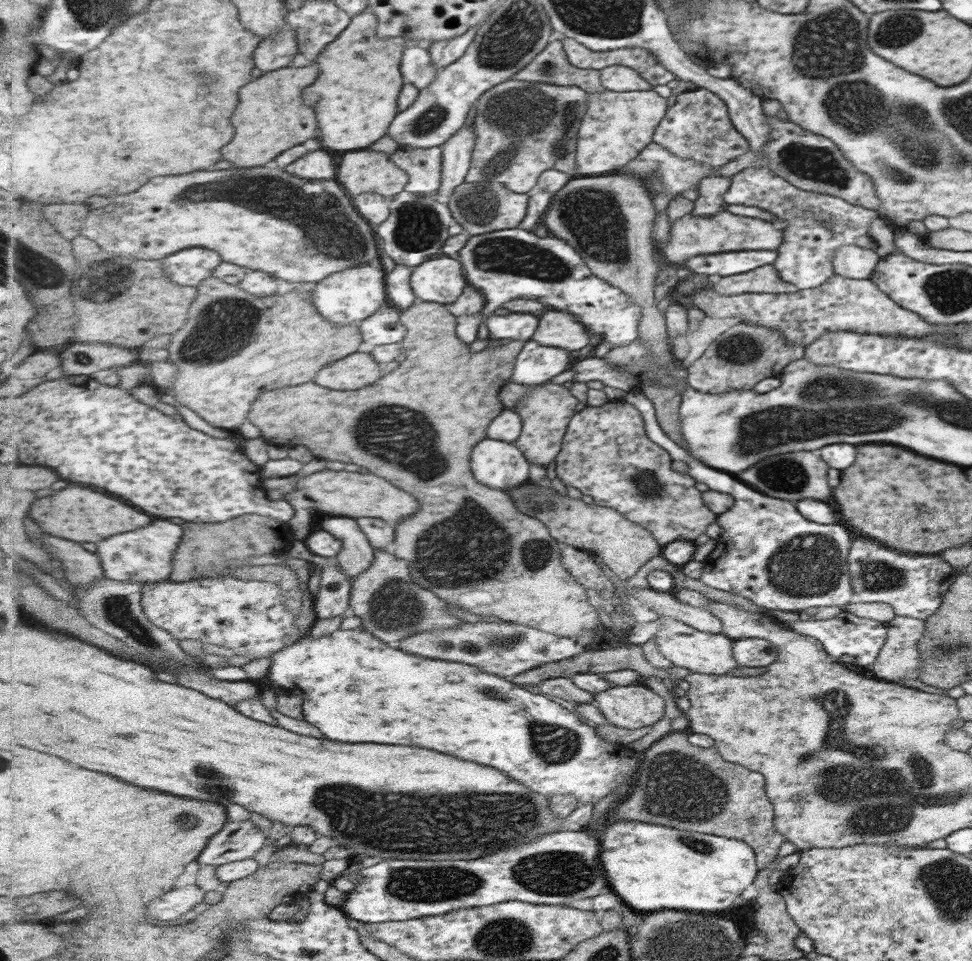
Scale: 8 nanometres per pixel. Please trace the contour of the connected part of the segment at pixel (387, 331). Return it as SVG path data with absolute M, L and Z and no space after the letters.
M388 304L361 322L366 348L377 344L401 343L408 328L401 322L401 310Z

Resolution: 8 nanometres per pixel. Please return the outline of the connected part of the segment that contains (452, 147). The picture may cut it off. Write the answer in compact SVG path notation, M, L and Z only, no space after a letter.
M473 123L459 129L443 150L443 182L436 196L451 196L459 184L466 181L469 174L473 149L475 149L476 132Z

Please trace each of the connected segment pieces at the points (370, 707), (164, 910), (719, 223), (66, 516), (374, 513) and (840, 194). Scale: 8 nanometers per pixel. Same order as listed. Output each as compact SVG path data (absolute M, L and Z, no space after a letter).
M365 628L337 629L318 638L305 636L274 652L270 658L270 678L282 687L299 690L304 698L307 722L321 728L331 740L407 744L439 750L463 760L495 766L546 797L571 794L579 805L596 803L627 780L631 784L640 767L641 758L632 755L629 747L606 742L595 728L581 722L577 714L561 704L549 700L547 695L531 693L518 684L511 684L510 679L485 674L477 666L407 654L391 648Z
M197 884L186 885L180 889L173 889L163 896L155 898L150 904L151 914L160 921L179 920L187 912L191 912L197 904L205 900L207 891L199 888Z
M727 211L716 212L715 214L694 214L688 213L671 223L670 241L667 246L660 251L665 260L670 264L680 264L688 258L701 256L702 254L717 254L721 252L737 252L739 250L772 250L777 251L781 246L782 231L773 228L771 223L757 218L733 215Z
M81 486L65 488L65 490L57 492L55 496L35 502L29 518L33 518L34 522L41 524L45 532L67 538L67 540L75 540L75 542L101 542L115 534L145 528L153 520L151 516L147 516L111 496L93 492L89 488L81 488Z
M323 470L315 472L311 476L305 476L297 482L297 488L289 494L291 500L307 506L319 506L321 512L329 512L335 516L351 516L351 518L383 518L387 522L401 520L405 516L411 516L413 510L419 510L417 498L409 492L403 492L395 488L389 480L379 478L375 474L359 474L359 472L335 472L335 470Z
M766 116L766 123L770 126L770 136L768 136L770 139L767 143L761 149L749 149L735 160L717 168L720 176L733 177L741 169L763 165L769 167L777 176L785 179L795 188L834 196L866 209L878 208L880 200L870 176L853 166L839 152L839 148L831 142L831 139L802 129L793 121L780 121L775 116Z

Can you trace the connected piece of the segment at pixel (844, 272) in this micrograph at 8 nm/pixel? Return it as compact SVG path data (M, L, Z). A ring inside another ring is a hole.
M853 244L840 246L834 252L833 272L843 278L868 279L879 259L877 251L857 247Z

